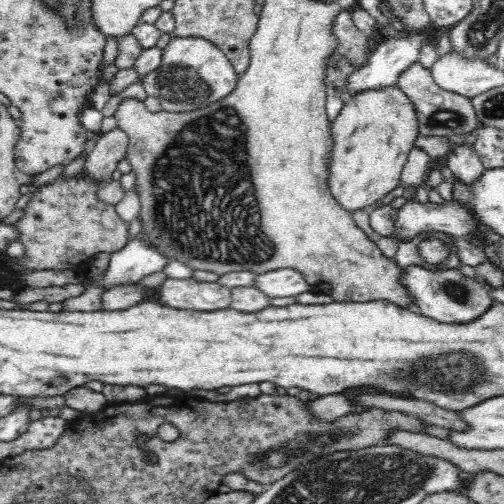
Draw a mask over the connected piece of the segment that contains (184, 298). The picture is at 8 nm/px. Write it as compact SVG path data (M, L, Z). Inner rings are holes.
M168 277L157 289L161 302L172 308L208 312L231 306L231 289L219 282Z

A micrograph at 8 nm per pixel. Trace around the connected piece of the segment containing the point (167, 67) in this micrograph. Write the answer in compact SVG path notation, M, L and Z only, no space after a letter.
M174 37L162 49L160 66L142 80L148 97L160 99L163 111L189 112L224 99L236 88L240 75L212 41L200 37Z

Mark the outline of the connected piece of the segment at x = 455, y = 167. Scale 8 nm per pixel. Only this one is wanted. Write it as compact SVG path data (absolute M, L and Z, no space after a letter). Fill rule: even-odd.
M465 143L452 144L447 156L447 163L454 173L454 177L467 182L467 184L478 180L485 170L482 161L480 161L480 156L471 144L468 144L468 146Z

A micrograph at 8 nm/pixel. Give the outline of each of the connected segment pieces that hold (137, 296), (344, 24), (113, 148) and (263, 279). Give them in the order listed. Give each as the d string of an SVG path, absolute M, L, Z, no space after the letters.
M136 282L119 283L107 289L102 295L103 310L119 311L146 301L151 286Z
M350 10L338 14L333 22L333 31L339 39L336 50L346 62L356 68L366 66L374 47L371 46L370 37L355 25Z
M120 128L100 135L96 146L86 158L83 172L96 181L110 182L119 163L126 160L128 144L128 136Z
M295 268L274 269L256 275L255 286L269 298L296 297L312 290L307 278Z

